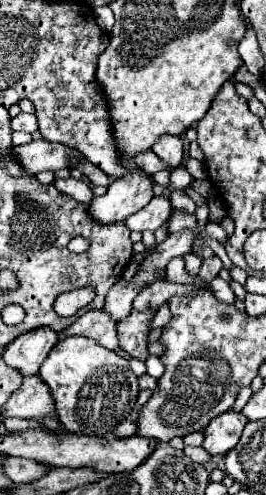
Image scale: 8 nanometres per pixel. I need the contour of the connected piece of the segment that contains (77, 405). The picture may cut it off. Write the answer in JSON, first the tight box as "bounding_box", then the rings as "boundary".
{"bounding_box":[40,337,138,437],"boundary":[[[66,337],[54,345],[40,367],[40,375],[50,387],[60,421],[66,431],[106,437],[132,413],[138,397],[138,379],[128,367],[128,361],[114,351],[108,351],[90,337]]]}

